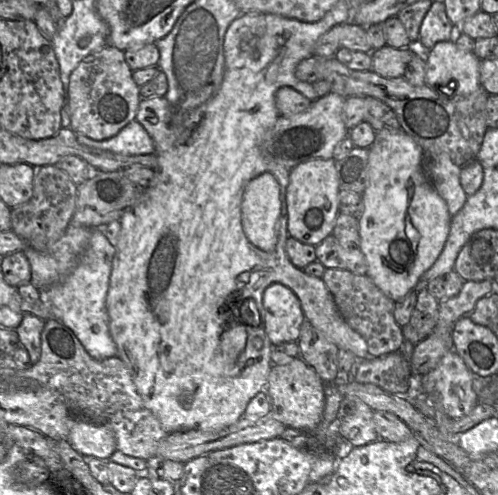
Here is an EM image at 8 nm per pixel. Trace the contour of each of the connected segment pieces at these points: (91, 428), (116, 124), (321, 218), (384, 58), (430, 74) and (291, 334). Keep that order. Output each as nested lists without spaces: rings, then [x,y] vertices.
[[[75,422],[67,441],[82,456],[95,457],[107,462],[117,450],[113,432],[107,427],[93,423]]]
[[[106,45],[86,56],[70,75],[67,92],[70,128],[97,141],[111,138],[136,119],[141,99],[125,51]]]
[[[311,159],[290,171],[286,191],[289,236],[305,244],[318,245],[332,234],[339,214],[339,191],[335,160]]]
[[[387,44],[373,50],[372,71],[385,78],[403,77],[405,69],[415,54],[411,48],[394,48]]]
[[[440,41],[426,52],[425,84],[447,97],[468,96],[481,88],[479,62],[473,52],[459,48],[454,41]]]
[[[274,282],[263,294],[265,332],[273,345],[297,342],[305,316],[300,300],[287,286]]]

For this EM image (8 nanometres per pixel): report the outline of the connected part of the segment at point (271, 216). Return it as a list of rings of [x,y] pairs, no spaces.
[[[265,172],[249,181],[241,212],[247,239],[263,251],[273,251],[278,240],[281,213],[280,186],[274,175]]]

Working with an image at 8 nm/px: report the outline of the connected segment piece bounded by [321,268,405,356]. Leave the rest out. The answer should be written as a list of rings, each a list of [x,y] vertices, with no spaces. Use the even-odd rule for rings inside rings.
[[[326,268],[321,278],[344,320],[366,340],[370,356],[386,355],[404,347],[402,327],[394,318],[396,302],[386,296],[368,275],[357,275],[348,269]]]

